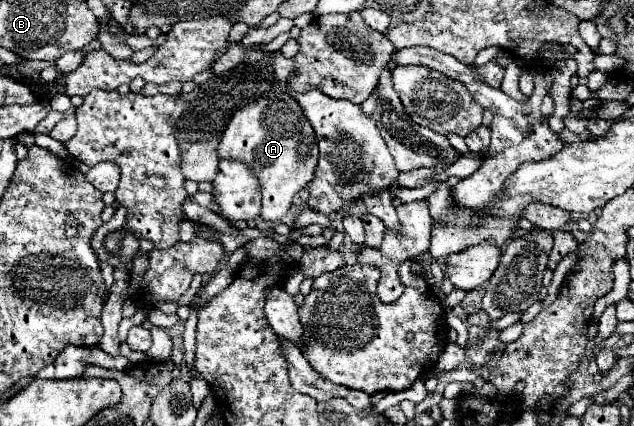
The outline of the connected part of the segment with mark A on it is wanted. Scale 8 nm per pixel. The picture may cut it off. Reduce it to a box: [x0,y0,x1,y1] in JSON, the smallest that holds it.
[218,88,318,222]

